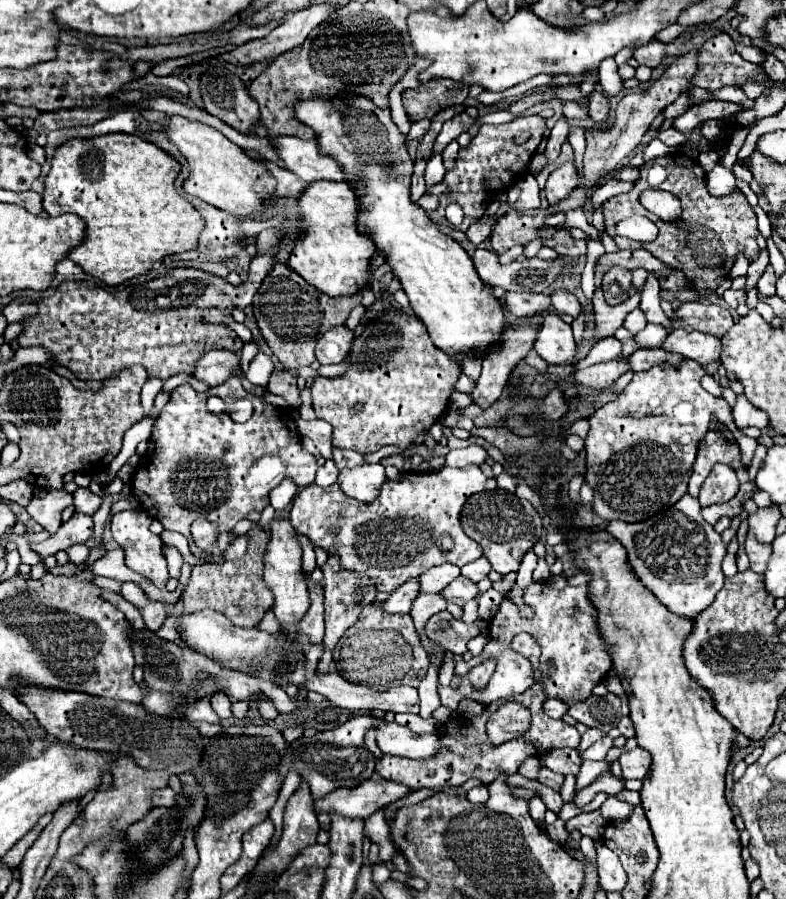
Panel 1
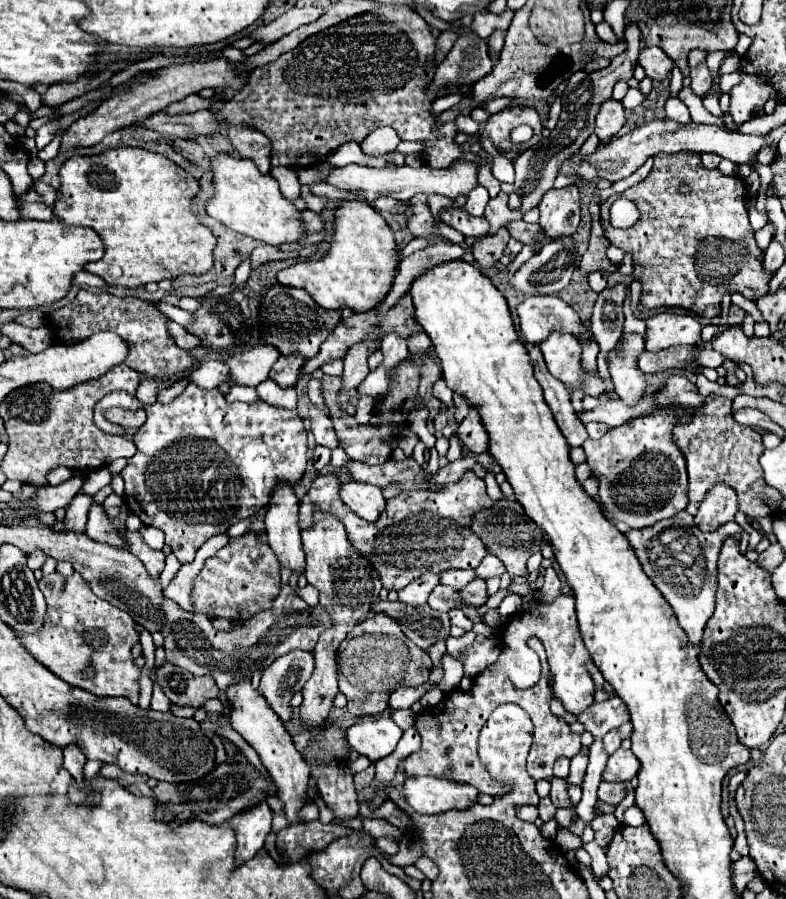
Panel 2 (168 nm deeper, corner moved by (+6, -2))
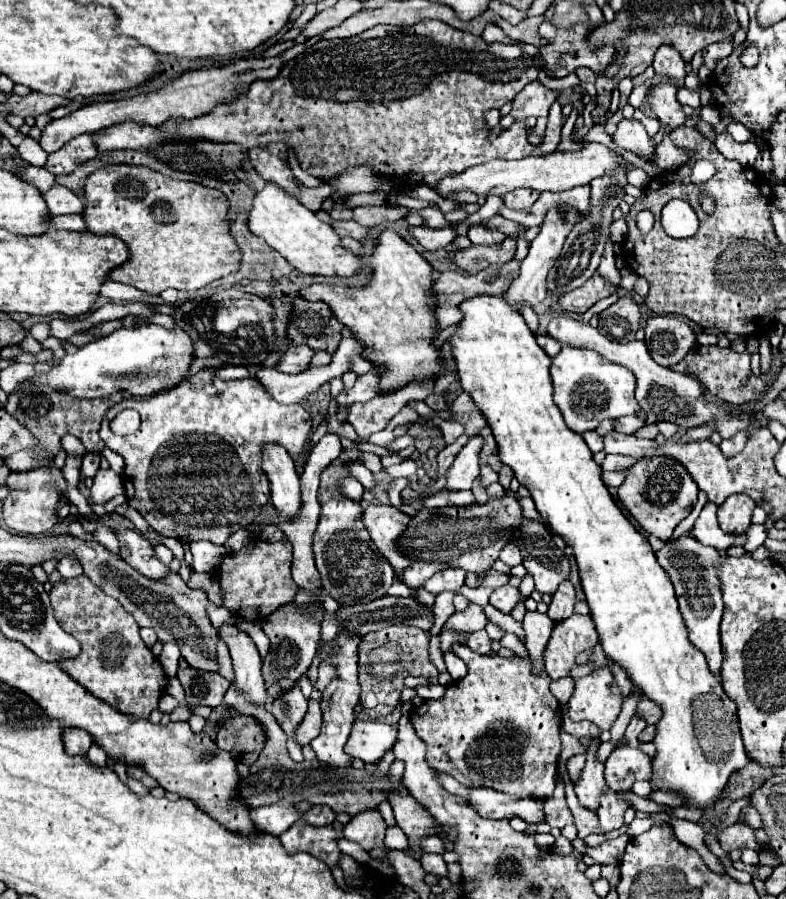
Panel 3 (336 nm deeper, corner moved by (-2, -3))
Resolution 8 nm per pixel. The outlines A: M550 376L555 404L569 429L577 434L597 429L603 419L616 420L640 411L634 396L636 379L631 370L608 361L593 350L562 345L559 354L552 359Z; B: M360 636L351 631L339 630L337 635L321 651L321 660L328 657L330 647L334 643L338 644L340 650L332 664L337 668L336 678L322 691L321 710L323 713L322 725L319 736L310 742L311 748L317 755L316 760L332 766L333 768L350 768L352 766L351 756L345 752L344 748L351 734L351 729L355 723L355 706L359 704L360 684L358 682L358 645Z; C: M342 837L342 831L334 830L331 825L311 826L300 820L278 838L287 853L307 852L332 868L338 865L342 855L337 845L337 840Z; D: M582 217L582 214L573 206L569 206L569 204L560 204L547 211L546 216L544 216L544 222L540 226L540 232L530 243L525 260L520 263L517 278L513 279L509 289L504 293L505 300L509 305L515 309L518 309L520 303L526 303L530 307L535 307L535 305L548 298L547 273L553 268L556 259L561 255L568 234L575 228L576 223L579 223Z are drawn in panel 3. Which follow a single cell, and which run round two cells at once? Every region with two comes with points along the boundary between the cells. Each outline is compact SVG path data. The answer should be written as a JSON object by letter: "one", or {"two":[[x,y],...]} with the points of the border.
{"A":"one","B":"one","C":"one","D":"one"}

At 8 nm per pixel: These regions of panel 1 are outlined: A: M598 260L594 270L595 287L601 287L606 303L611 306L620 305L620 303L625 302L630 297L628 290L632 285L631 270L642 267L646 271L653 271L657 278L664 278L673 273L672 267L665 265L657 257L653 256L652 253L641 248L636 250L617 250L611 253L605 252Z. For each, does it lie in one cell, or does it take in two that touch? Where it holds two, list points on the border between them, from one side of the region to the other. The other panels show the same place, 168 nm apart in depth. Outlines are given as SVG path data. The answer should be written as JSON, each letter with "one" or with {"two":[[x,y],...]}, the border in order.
{"A":{"two":[[630,270],[627,267],[613,264],[602,275],[601,286]]}}

